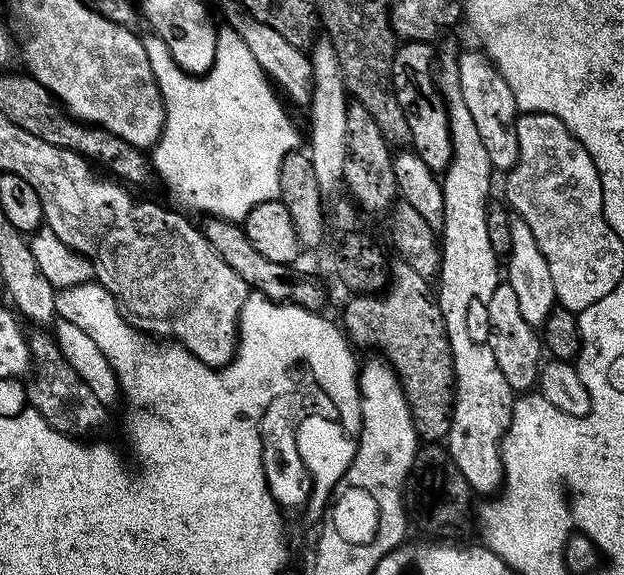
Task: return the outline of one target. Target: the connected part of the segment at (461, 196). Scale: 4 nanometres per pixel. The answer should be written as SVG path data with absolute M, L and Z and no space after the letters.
M452 41L445 43L441 49L438 49L438 56L434 61L434 72L436 75L436 85L440 89L440 94L444 100L444 106L448 112L448 130L450 131L450 143L452 144L452 158L447 169L442 174L442 184L444 186L444 228L442 230L442 244L440 248L440 271L438 276L438 288L435 290L434 296L438 307L442 311L442 319L446 327L446 335L450 339L450 351L452 352L452 362L454 363L454 375L456 376L456 398L454 399L454 407L452 408L452 418L450 419L450 431L446 438L446 448L455 472L460 473L466 479L466 483L472 489L473 494L488 493L484 495L492 495L503 486L504 483L504 464L500 458L500 443L504 439L504 432L510 427L510 419L512 418L512 407L514 404L514 391L510 387L510 383L506 383L505 377L502 376L502 371L498 368L498 359L494 359L494 351L488 342L490 335L490 298L494 296L494 291L502 284L502 265L498 262L498 255L494 251L494 247L490 247L490 238L486 231L486 211L490 204L490 196L488 192L492 189L492 176L494 170L490 163L490 155L486 155L486 147L482 143L481 137L478 136L478 126L474 124L474 119L470 116L470 110L466 107L466 99L462 99L462 83L458 79L458 63L460 62L460 53L456 45Z

